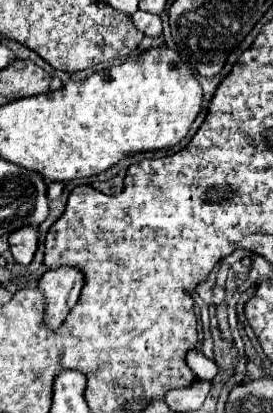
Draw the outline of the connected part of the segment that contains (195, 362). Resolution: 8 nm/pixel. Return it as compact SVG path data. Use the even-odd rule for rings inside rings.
M199 349L189 351L186 356L186 361L197 378L215 377L217 375L217 365L215 365L215 361L207 359Z

